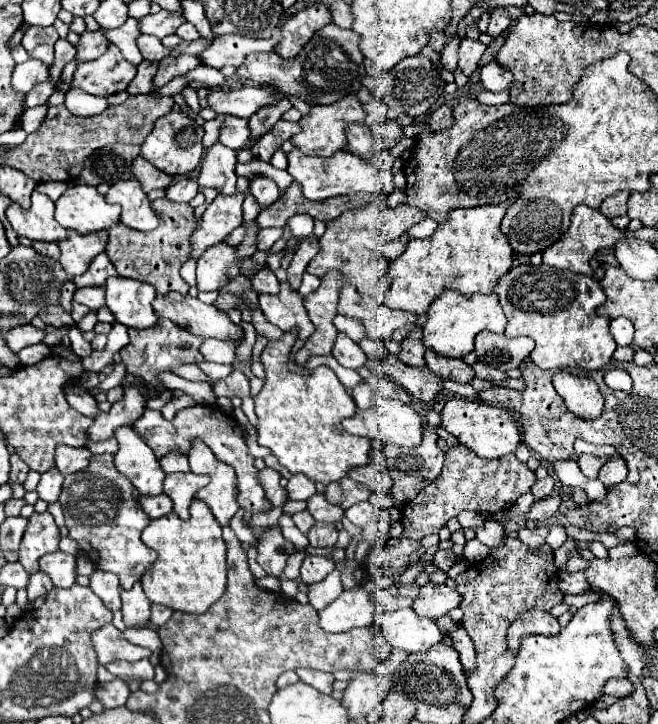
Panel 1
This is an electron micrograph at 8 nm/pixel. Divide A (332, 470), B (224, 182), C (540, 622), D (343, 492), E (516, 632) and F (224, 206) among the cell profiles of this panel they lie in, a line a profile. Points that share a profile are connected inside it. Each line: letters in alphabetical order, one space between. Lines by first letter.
A
B
C E
D
F

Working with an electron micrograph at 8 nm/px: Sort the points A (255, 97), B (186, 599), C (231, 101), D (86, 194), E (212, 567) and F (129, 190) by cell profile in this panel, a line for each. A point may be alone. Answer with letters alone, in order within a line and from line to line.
A C
B E
D
F

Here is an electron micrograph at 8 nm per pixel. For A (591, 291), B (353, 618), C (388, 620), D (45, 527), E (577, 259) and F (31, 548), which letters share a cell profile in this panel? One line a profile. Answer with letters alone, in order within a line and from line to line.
A
B
C
D F
E

